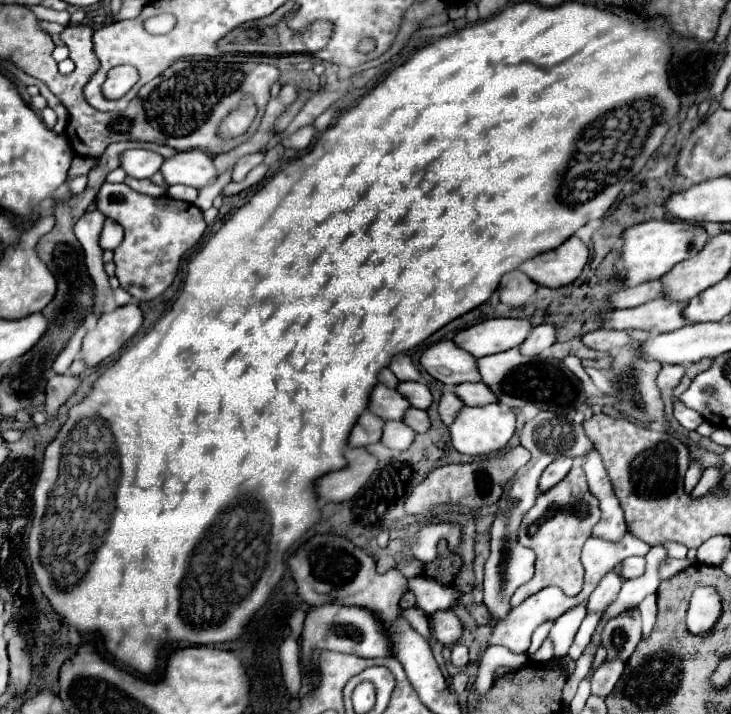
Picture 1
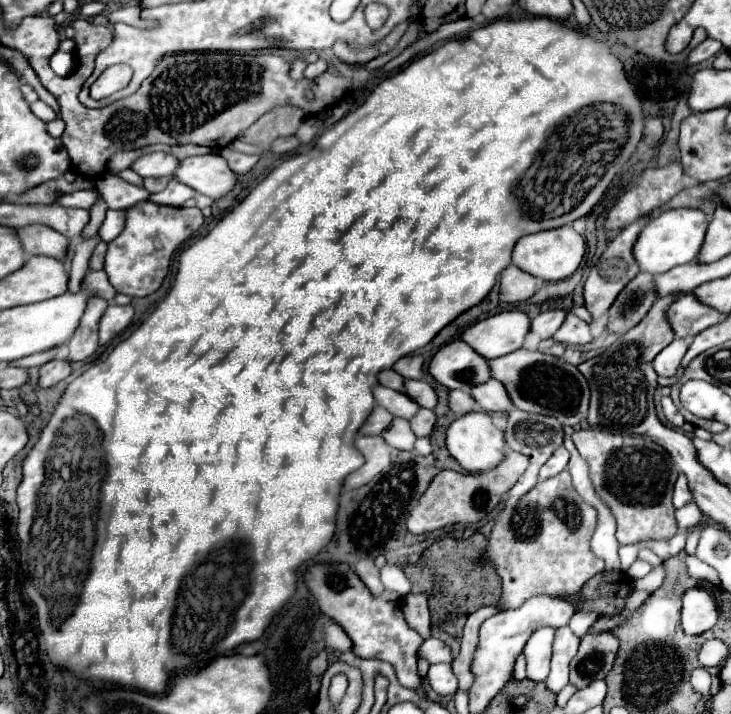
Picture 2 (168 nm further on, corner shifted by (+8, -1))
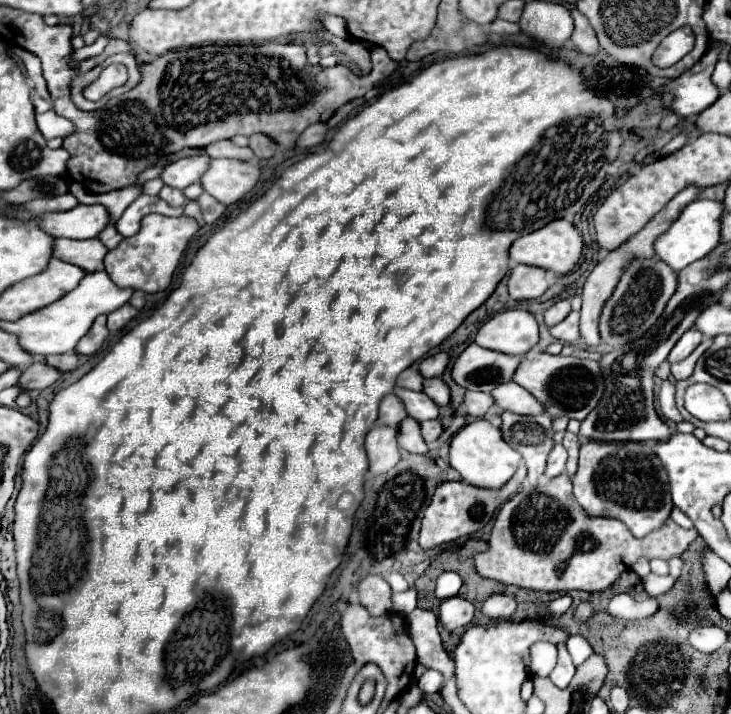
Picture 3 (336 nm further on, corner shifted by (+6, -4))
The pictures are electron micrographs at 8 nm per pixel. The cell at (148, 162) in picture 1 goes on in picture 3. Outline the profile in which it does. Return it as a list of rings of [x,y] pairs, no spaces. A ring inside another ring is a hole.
[[[208,155],[178,159],[174,163],[168,163],[160,177],[164,179],[166,185],[174,189],[184,189],[200,179],[200,175],[208,169],[208,161],[210,161]]]

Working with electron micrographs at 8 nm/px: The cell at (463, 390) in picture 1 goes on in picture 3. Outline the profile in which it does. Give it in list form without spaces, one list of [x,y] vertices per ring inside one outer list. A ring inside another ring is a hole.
[[[508,381],[506,385],[498,385],[498,389],[492,391],[494,403],[504,409],[504,411],[512,411],[518,415],[540,415],[544,413],[542,405],[520,385]]]

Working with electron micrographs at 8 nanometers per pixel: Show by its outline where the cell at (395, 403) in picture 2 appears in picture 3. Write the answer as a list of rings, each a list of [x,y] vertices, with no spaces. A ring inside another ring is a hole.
[[[396,387],[392,393],[398,393],[398,397],[402,397],[402,403],[406,405],[408,415],[414,417],[418,423],[438,417],[438,407],[434,405],[434,401],[428,395],[408,391],[408,389],[400,389],[400,387]]]

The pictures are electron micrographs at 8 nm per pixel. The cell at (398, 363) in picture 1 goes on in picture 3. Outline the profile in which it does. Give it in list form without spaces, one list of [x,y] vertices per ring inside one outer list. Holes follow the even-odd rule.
[[[436,353],[432,357],[422,359],[418,363],[418,371],[422,373],[424,379],[428,379],[428,377],[440,377],[444,373],[446,365],[448,365],[448,355],[446,353]]]

